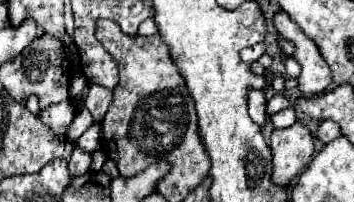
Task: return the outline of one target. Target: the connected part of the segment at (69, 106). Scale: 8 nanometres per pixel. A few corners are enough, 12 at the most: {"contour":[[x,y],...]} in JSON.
{"contour":[[72,101],[40,109],[40,121],[59,136],[66,134],[76,105]]}

